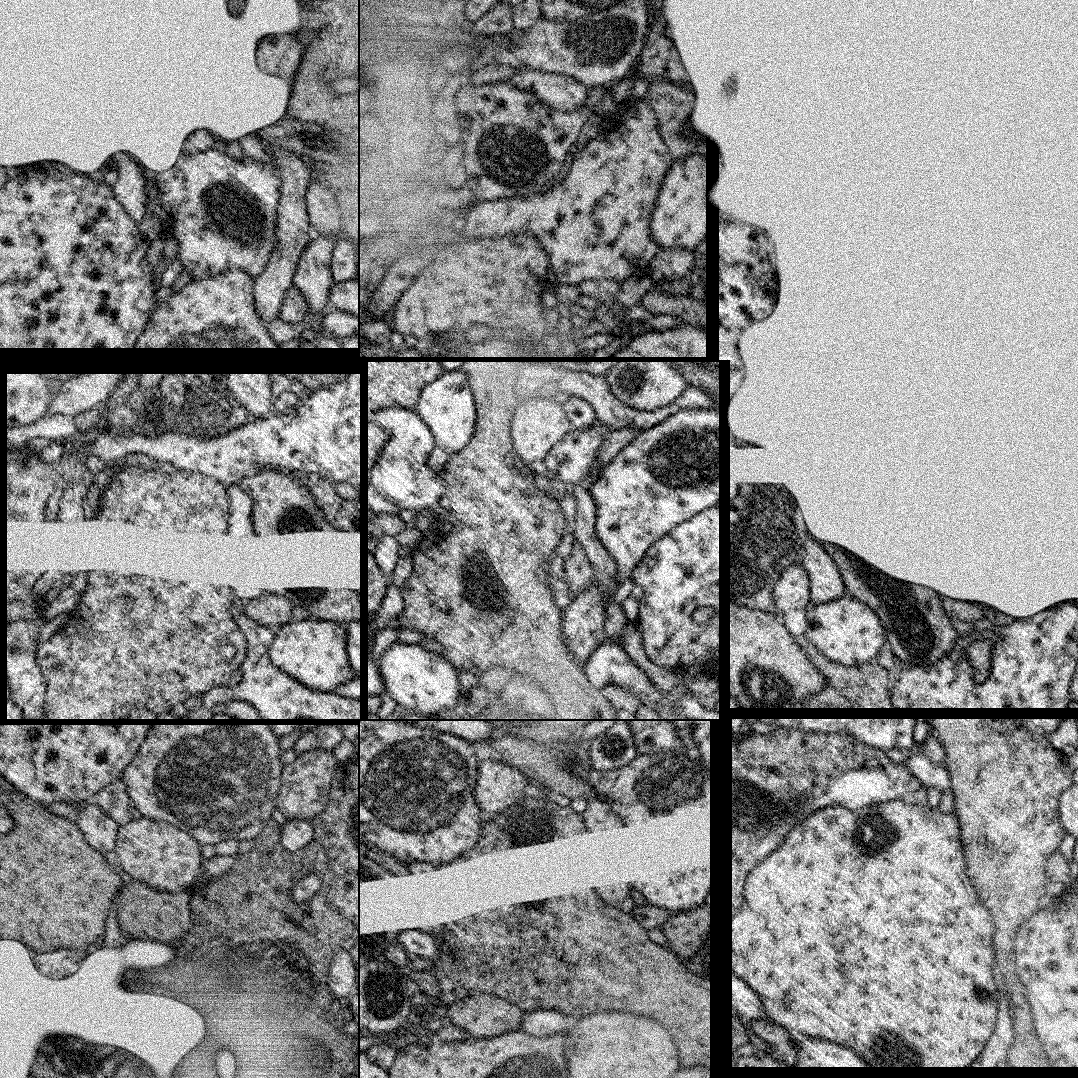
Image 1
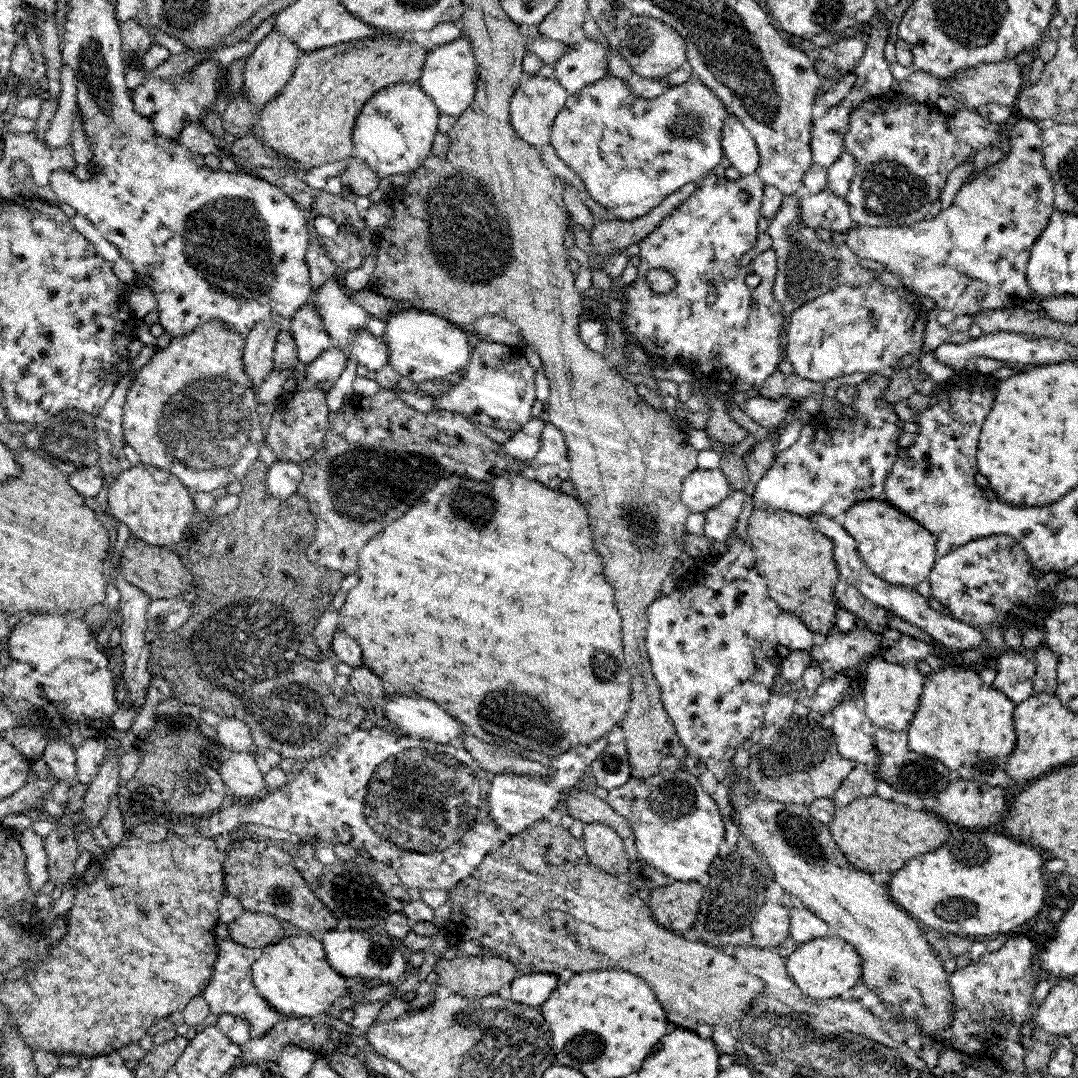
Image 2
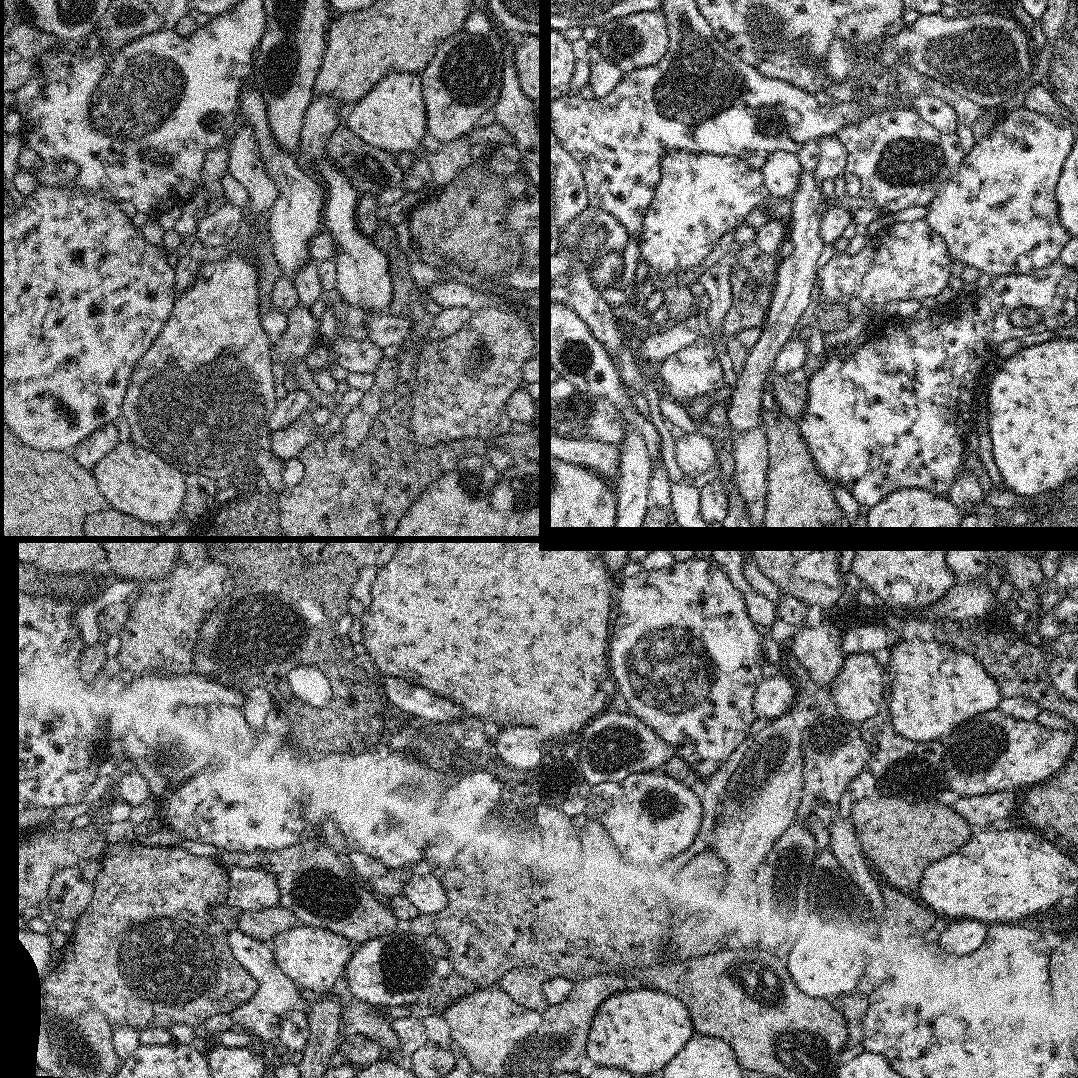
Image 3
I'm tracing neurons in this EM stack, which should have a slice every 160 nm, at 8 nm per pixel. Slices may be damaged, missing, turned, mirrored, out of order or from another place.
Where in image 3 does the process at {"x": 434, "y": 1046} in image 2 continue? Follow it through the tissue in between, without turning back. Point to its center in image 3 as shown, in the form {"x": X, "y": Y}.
{"x": 515, "y": 1045}

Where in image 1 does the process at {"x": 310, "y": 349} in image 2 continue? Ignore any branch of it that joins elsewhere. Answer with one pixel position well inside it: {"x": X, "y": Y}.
{"x": 313, "y": 279}

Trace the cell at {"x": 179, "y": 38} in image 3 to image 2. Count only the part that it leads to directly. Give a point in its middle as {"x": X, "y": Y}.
{"x": 169, "y": 105}

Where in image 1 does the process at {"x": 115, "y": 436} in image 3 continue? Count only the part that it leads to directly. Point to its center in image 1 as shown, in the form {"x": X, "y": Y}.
{"x": 101, "y": 832}

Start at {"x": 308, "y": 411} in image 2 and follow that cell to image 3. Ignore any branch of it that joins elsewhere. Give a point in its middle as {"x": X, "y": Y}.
{"x": 287, "y": 444}

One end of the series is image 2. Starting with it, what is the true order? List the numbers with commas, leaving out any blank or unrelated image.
2, 1, 3

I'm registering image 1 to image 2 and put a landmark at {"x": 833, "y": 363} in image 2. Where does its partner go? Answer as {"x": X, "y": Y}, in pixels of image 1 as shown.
{"x": 448, "y": 328}

